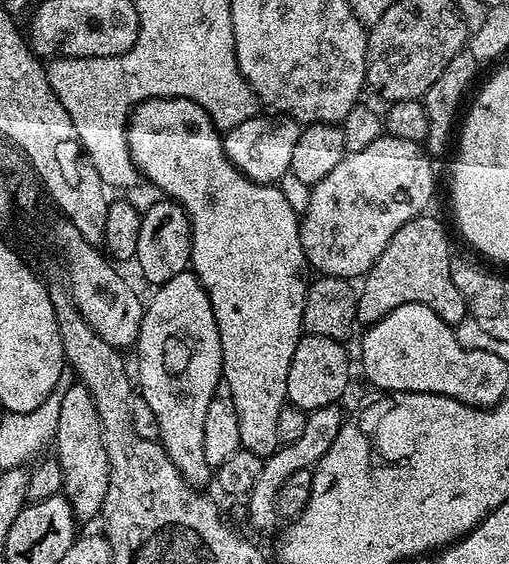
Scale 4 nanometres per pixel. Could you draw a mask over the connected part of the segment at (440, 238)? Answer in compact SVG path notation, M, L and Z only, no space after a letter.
M431 216L408 220L388 240L388 248L380 252L376 264L364 275L358 290L358 321L363 327L379 322L400 304L424 304L440 316L449 326L455 327L468 316L460 288L452 284L450 275L450 238L446 230Z

